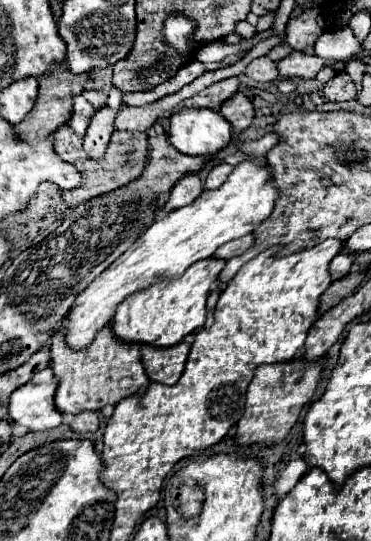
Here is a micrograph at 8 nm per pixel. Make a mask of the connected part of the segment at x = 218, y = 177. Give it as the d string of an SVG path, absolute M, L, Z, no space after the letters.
M222 162L222 164L216 164L216 166L210 170L208 178L204 180L204 188L206 188L206 190L212 190L212 188L222 186L222 184L226 182L226 178L228 178L230 170L232 170L232 166L230 166L230 164L224 164L224 162Z

